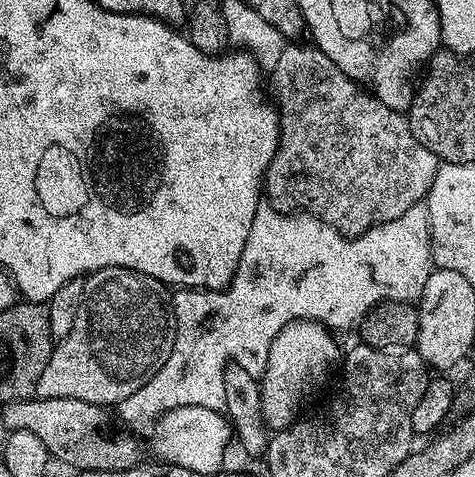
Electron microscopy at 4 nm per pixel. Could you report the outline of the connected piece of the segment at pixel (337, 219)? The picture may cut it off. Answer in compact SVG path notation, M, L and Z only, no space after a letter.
M285 44L278 65L270 72L272 89L276 92L274 104L280 118L280 138L274 159L268 164L266 201L280 213L295 214L305 209L300 211L322 219L349 239L352 239L352 213L356 213L360 217L356 239L360 239L376 225L406 215L410 207L427 198L438 159L412 134L404 113L391 110L364 85L348 78L315 44L302 44Z

